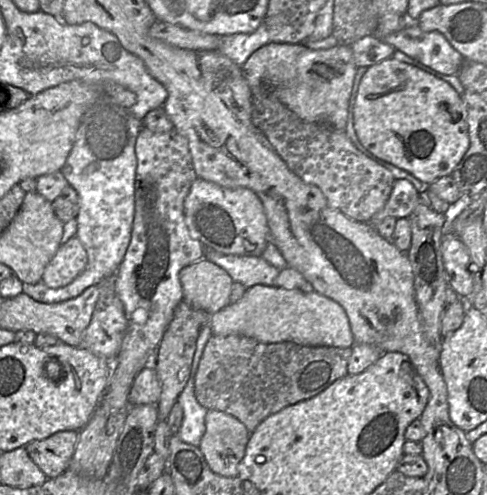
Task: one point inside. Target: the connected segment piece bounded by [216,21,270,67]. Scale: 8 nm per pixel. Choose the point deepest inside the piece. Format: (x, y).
(238, 47)

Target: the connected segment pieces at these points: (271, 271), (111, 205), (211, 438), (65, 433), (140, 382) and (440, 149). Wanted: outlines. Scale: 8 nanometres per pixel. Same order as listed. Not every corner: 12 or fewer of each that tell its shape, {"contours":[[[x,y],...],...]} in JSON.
{"contours":[[[204,251],[204,258],[250,288],[274,285],[280,270],[262,256]],[[112,101],[84,114],[60,170],[79,211],[87,265],[66,286],[62,302],[116,274],[131,239],[142,120]],[[209,409],[199,448],[213,472],[236,477],[250,435]],[[79,431],[29,443],[33,462],[54,478],[68,469]],[[150,365],[136,375],[129,405],[157,405],[161,383]],[[393,57],[367,67],[354,129],[425,184],[469,148],[445,80]]]}

